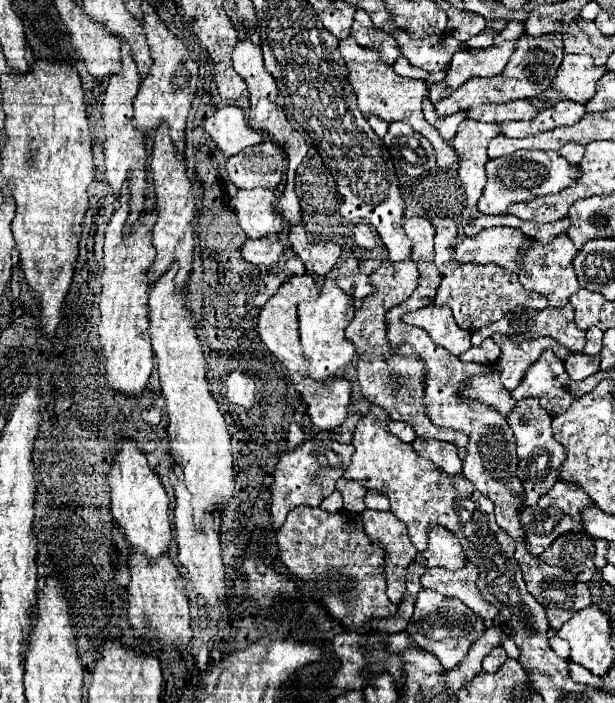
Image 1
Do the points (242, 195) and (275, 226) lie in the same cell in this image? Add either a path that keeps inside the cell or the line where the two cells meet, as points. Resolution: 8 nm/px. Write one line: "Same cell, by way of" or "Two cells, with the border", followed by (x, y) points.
Same cell, by way of (261, 217)

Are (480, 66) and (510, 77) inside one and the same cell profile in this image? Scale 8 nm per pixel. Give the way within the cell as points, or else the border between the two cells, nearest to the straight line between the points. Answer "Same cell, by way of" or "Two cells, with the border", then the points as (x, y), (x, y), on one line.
Two cells, with the border (452, 94), (471, 78), (492, 78), (501, 74), (505, 66), (507, 66), (507, 62), (511, 59), (515, 48), (517, 48), (517, 41)

